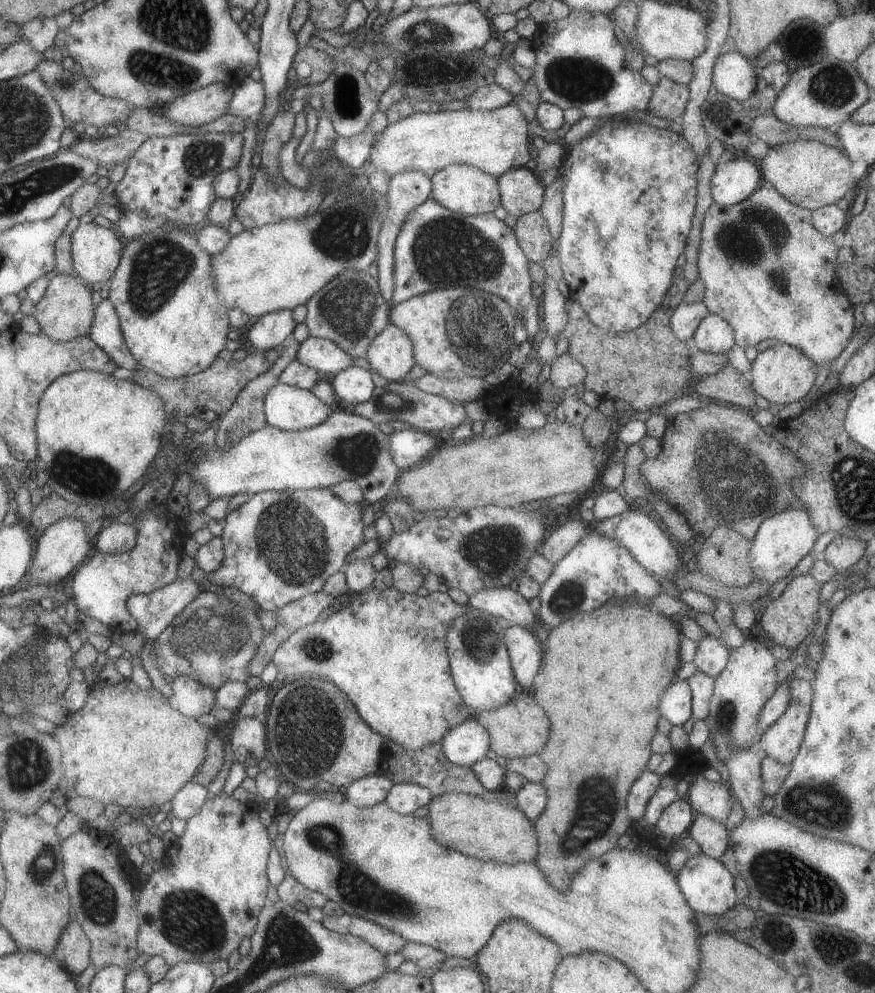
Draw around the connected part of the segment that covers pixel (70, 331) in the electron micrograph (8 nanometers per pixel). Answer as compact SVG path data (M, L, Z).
M54 272L43 297L37 304L34 304L35 310L32 316L39 325L40 333L54 342L66 342L77 336L88 336L94 314L91 293L90 286L83 284L76 275Z

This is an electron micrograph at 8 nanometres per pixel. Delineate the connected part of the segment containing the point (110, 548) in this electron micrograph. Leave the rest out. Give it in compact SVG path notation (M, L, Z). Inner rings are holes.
M113 521L95 534L93 550L109 553L110 555L124 553L133 548L136 540L137 527L135 525Z

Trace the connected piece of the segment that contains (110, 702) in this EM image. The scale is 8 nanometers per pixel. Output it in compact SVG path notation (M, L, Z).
M98 679L88 689L85 706L81 710L70 713L65 723L63 725L57 725L51 736L58 742L61 749L60 761L62 762L64 777L60 780L59 792L67 799L83 796L100 801L104 806L115 803L124 810L125 808L149 808L150 806L165 808L177 790L187 781L192 780L197 767L205 760L206 744L209 736L212 736L212 732L200 723L197 723L193 717L183 716L173 706L171 699L163 696L163 694L155 690L152 686L145 690L133 683L131 679L123 679L123 681L114 685L108 685Z

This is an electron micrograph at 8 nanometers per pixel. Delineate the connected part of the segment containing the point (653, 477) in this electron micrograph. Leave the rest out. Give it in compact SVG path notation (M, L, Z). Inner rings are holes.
M705 403L704 407L697 410L691 410L683 414L675 414L675 416L669 417L666 420L665 432L660 440L661 451L654 458L645 458L645 460L641 463L640 473L643 474L645 480L648 482L648 488L653 494L655 494L656 491L661 490L661 488L664 492L666 492L667 501L684 516L686 522L690 526L694 534L695 543L698 543L699 540L707 539L709 534L711 534L712 529L714 529L717 525L731 527L751 542L754 534L756 533L757 527L766 518L773 516L775 513L780 513L785 509L804 509L802 502L792 493L790 484L793 477L796 477L797 475L804 475L808 469L785 446L779 444L779 442L777 442L775 438L772 438L771 435L768 436L765 434L762 428L759 427L759 424L757 424L752 417L752 412L745 409L737 408L737 406L734 405L729 408L728 406L717 403ZM683 503L687 503L685 506L689 511L682 510L684 506Z

